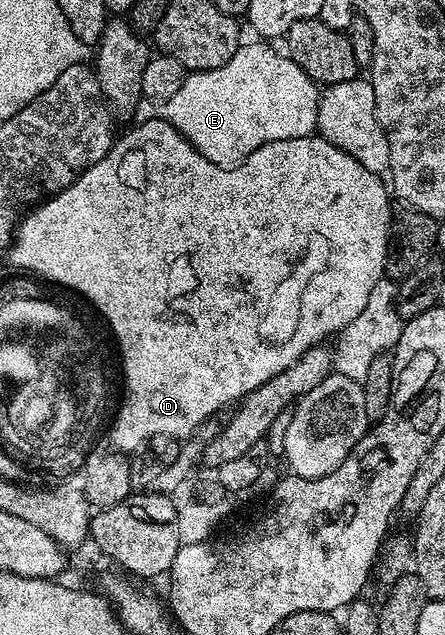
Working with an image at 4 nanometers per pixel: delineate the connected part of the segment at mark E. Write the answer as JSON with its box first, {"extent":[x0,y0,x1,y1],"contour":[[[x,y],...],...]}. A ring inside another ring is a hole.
{"extent":[155,42,321,166],"contour":[[[268,42],[260,44],[245,43],[222,66],[205,72],[188,72],[184,81],[174,96],[164,103],[155,105],[155,115],[174,126],[210,162],[231,166],[239,164],[254,150],[266,146],[270,142],[289,140],[311,136],[317,131],[319,102],[321,89],[316,81],[312,80],[302,70],[302,66],[295,64],[291,56],[283,51],[275,52]]]}

